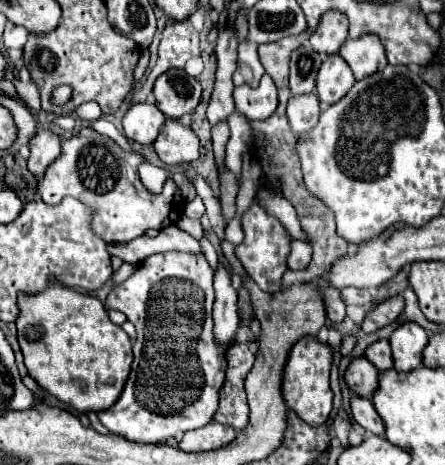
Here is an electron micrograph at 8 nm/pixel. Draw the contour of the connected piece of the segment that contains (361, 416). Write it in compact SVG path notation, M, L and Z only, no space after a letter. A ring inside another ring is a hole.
M354 395L352 401L350 401L350 407L352 407L352 415L354 415L358 425L362 425L366 431L370 431L374 435L380 435L380 437L384 435L384 421L376 413L370 399Z

